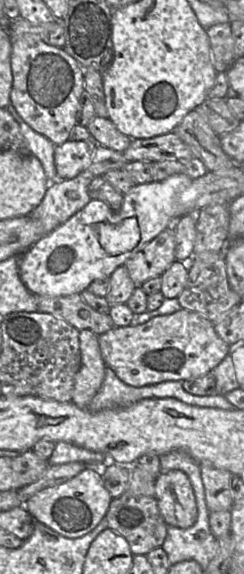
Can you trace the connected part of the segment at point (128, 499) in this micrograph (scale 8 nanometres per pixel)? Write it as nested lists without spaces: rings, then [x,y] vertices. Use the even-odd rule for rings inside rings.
[[[138,462],[131,466],[127,490],[118,498],[112,499],[105,515],[107,528],[124,537],[133,555],[146,556],[164,543],[168,525],[162,518],[155,495],[155,479]]]

